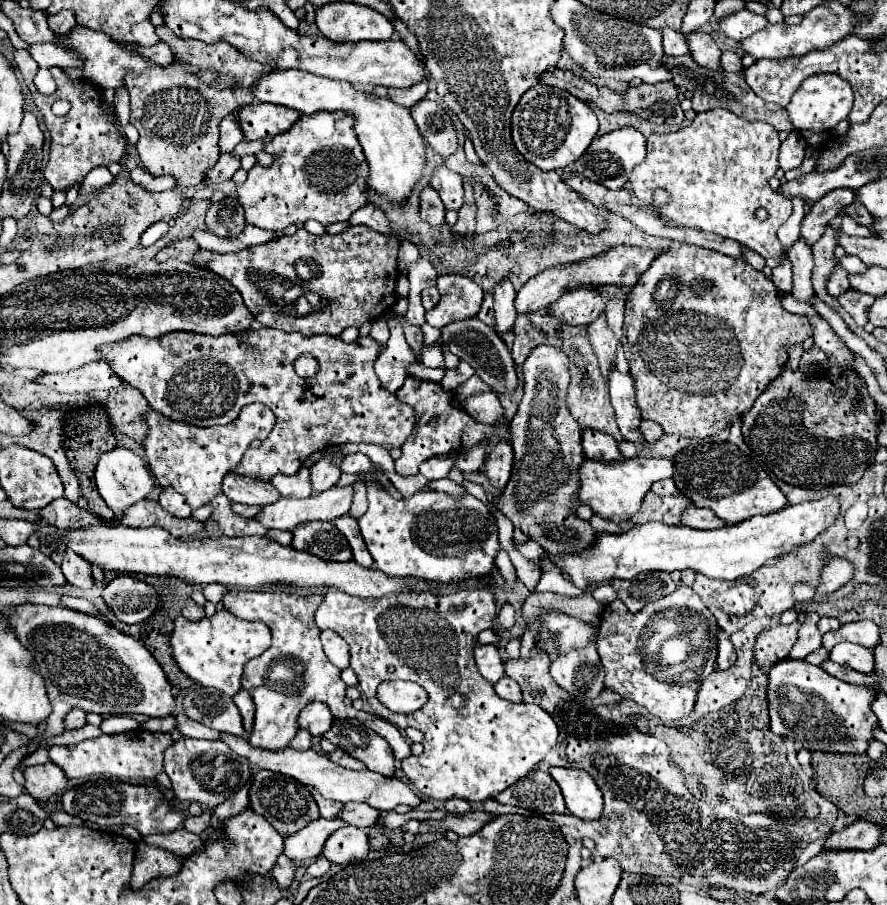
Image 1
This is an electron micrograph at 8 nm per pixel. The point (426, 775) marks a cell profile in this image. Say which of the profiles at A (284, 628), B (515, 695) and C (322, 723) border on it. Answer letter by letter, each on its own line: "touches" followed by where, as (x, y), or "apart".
A: touches (315, 613)
B: touches (503, 698)
C: apart

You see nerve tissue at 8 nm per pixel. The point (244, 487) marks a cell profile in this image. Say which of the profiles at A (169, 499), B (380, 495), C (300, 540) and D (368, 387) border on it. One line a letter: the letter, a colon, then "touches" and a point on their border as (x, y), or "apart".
A: apart
B: apart
C: apart
D: touches (249, 478)

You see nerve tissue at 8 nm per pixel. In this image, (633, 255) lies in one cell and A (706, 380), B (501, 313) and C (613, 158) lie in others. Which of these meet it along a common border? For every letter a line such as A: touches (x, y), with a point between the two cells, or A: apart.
A: touches (645, 269)
B: touches (513, 304)
C: apart

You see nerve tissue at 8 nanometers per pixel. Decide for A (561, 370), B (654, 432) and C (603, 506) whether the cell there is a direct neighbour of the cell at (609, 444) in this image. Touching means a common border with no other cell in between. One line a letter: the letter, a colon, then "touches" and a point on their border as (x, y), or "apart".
A: touches (581, 444)
B: apart
C: touches (603, 461)

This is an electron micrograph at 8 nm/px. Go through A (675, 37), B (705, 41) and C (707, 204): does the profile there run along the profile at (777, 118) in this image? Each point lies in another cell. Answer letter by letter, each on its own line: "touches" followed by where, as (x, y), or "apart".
A: touches (677, 55)
B: touches (703, 66)
C: touches (741, 117)

